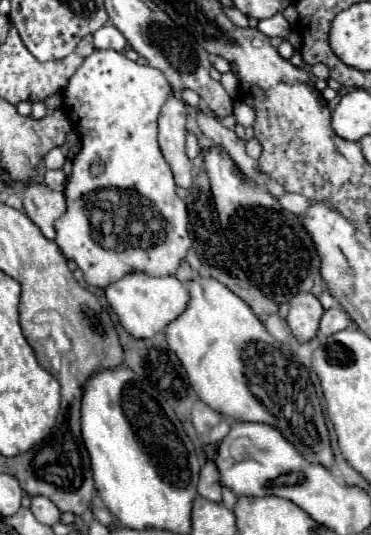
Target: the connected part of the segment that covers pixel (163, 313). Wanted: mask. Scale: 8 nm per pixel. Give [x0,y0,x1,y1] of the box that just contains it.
[105,274,189,338]

